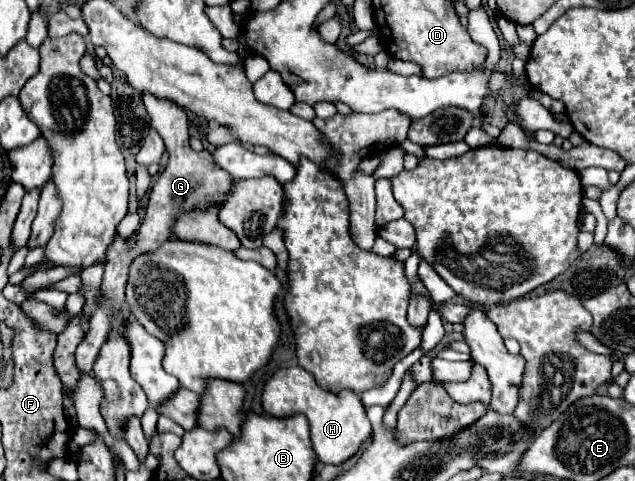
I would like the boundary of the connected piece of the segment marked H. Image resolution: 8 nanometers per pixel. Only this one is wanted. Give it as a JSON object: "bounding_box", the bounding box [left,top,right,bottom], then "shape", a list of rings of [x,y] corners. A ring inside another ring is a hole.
{"bounding_box":[263,366,373,464],"shape":[[[299,366],[281,368],[267,380],[263,388],[263,408],[267,414],[275,418],[305,414],[311,424],[311,442],[315,444],[315,452],[323,464],[345,464],[373,434],[371,422],[365,414],[365,406],[359,394],[351,390],[339,394],[325,392],[315,384],[313,374]]]}

